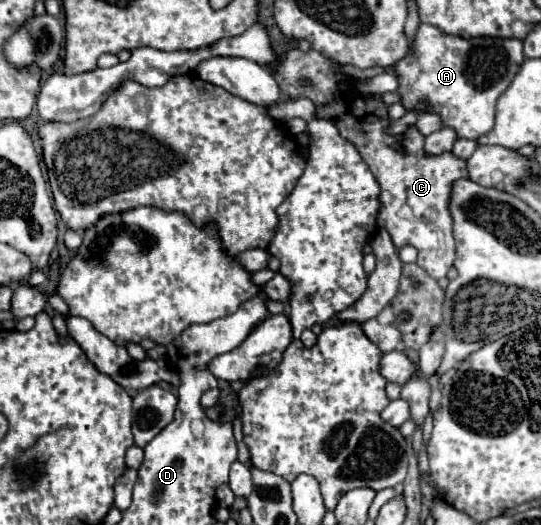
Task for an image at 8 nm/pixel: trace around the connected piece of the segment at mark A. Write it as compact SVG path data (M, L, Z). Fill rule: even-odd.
M419 24L409 52L395 64L395 74L399 78L397 94L405 110L413 110L417 104L425 104L425 112L437 114L445 128L455 130L457 138L477 140L495 126L495 102L507 90L515 78L523 56L523 42L519 38L461 38L453 34L443 34L431 24Z

